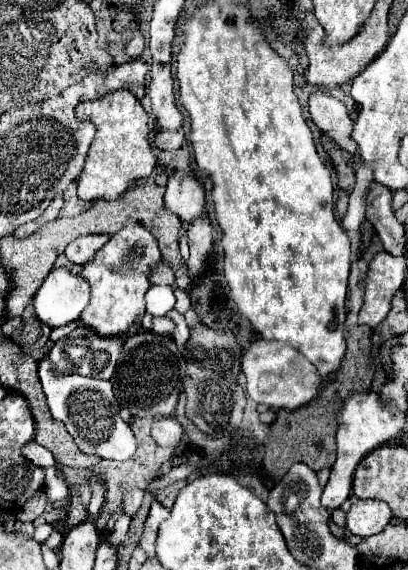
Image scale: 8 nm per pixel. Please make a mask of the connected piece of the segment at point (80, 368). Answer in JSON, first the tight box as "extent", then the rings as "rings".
{"extent":[50,326,124,378],"rings":[[[78,326],[76,330],[72,330],[66,338],[58,340],[52,350],[50,350],[50,362],[56,366],[58,372],[76,372],[82,376],[92,376],[92,378],[112,378],[114,368],[118,364],[118,356],[122,352],[124,346],[124,338],[114,338],[114,340],[106,340],[102,336],[98,336],[96,332],[90,332],[90,328],[86,326]]]}

